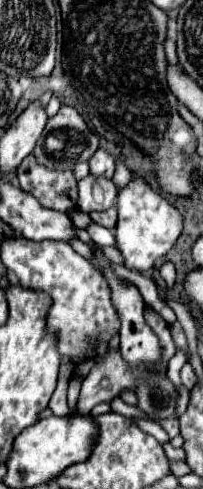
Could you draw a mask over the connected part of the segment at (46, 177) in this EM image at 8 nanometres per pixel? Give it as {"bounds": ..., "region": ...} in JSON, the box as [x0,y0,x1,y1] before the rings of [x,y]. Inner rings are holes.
{"bounds":[17,155,77,211],"region":[[[29,155],[17,169],[19,185],[23,191],[39,199],[55,211],[75,209],[77,203],[77,181],[71,171],[51,171],[37,165],[35,157]]]}

